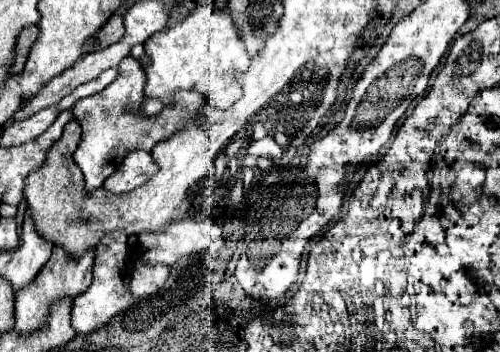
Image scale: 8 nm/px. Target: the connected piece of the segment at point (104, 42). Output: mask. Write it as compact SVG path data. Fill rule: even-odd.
M111 16L107 20L107 24L95 36L91 36L91 40L85 42L85 52L97 52L101 48L107 48L107 46L119 42L123 32L125 32L123 18L121 16Z

